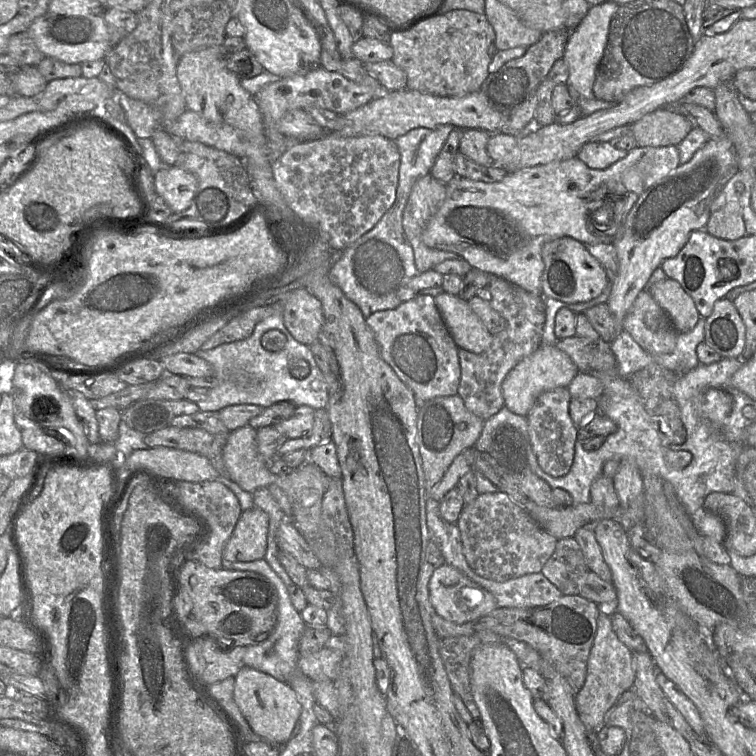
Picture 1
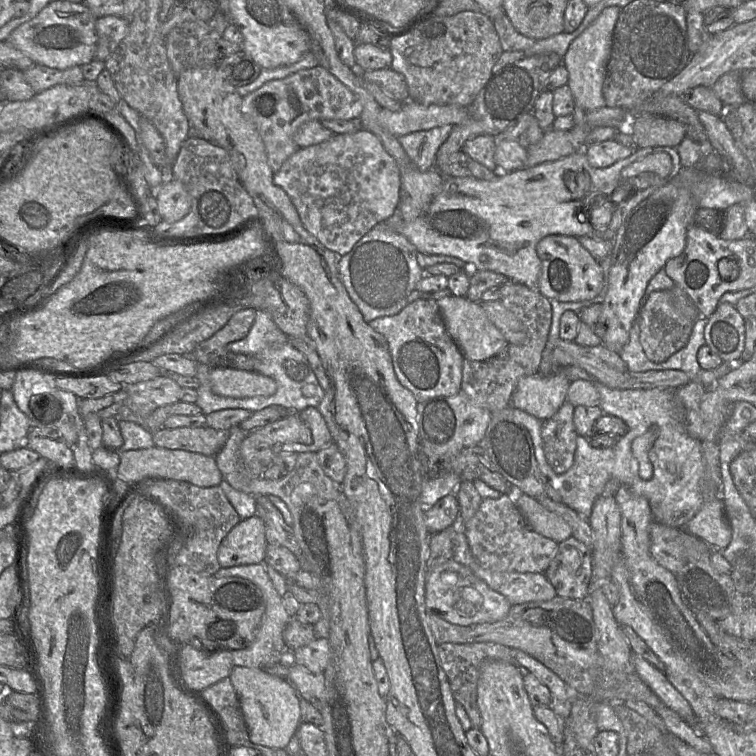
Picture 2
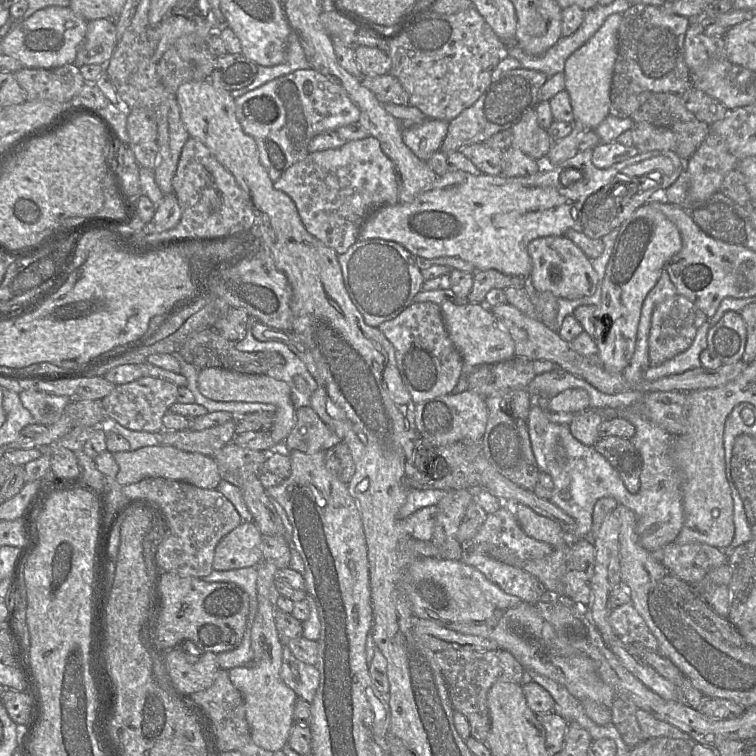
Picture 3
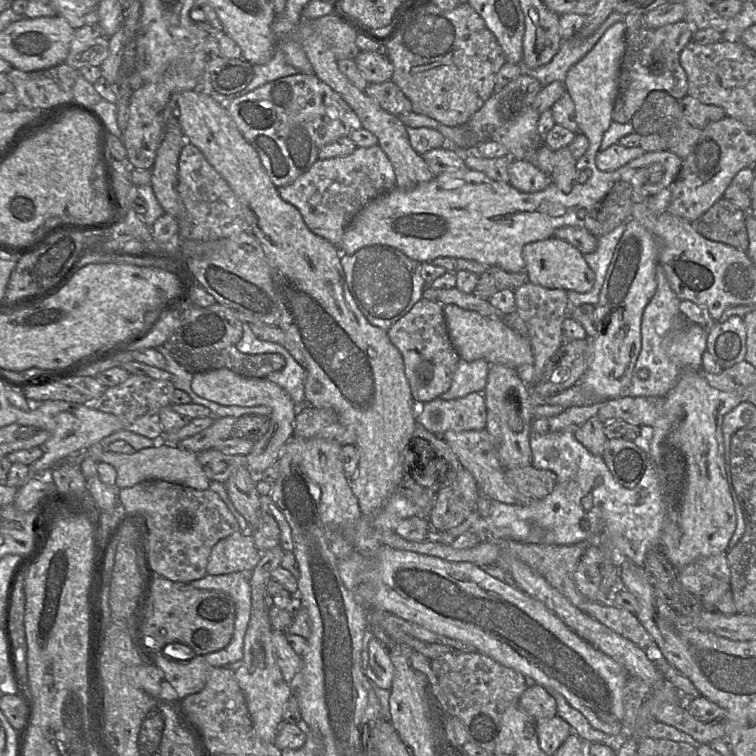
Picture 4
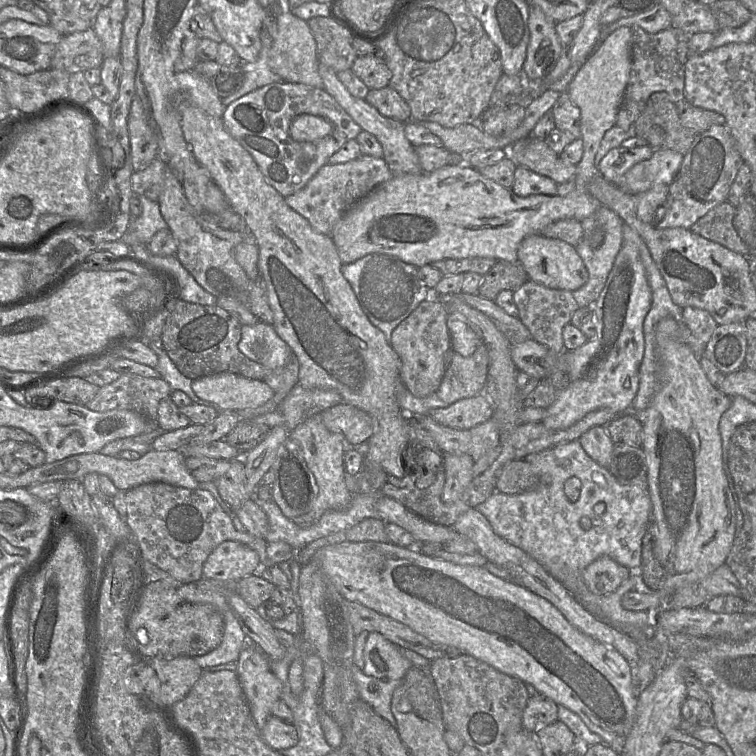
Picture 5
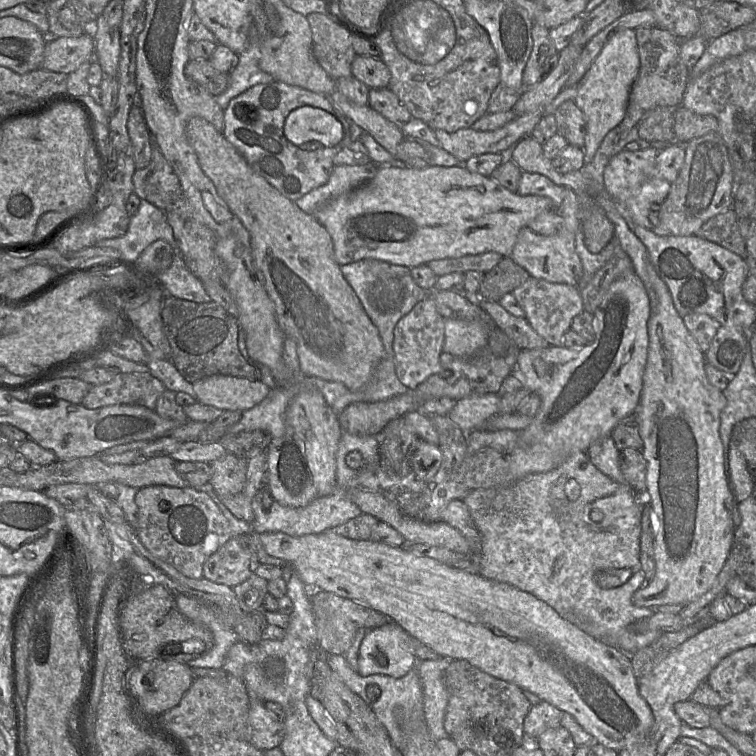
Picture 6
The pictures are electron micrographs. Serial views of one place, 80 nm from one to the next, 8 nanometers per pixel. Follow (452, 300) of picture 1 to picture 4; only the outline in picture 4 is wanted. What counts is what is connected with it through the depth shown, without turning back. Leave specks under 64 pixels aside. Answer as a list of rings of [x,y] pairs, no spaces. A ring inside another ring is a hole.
[[[453,304],[443,306],[443,313],[449,338],[460,358],[466,362],[484,359],[490,365],[501,364],[514,369],[534,364],[530,341],[509,328],[502,319],[485,317]]]

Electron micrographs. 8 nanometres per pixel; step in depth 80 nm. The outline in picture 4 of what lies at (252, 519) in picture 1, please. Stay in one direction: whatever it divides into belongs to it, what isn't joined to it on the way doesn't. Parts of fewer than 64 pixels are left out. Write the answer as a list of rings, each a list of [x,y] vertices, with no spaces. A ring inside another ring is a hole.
[[[240,530],[220,539],[212,547],[206,571],[210,575],[252,572],[261,557],[251,533]]]

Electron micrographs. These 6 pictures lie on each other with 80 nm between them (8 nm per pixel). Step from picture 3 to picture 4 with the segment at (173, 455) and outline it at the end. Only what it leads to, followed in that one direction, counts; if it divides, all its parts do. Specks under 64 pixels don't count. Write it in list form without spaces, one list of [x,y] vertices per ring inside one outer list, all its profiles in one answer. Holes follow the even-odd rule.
[[[161,444],[159,447],[144,448],[133,454],[122,454],[105,450],[100,456],[117,472],[115,485],[120,488],[132,487],[148,480],[163,480],[190,487],[196,490],[209,489],[210,480],[205,475],[197,459],[197,453],[180,448],[177,445]]]

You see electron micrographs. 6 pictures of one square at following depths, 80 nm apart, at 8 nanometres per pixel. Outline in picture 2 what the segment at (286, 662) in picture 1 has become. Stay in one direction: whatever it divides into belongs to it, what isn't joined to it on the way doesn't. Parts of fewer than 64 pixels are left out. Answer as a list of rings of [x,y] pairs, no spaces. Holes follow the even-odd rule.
[[[258,563],[232,566],[229,568],[220,568],[214,574],[214,576],[217,578],[238,576],[251,581],[258,588],[260,588],[266,603],[266,611],[263,615],[260,628],[254,641],[244,649],[232,651],[233,665],[263,669],[276,663],[286,661],[290,652],[286,648],[282,634],[285,626],[292,616],[287,613],[282,602],[282,596],[280,596],[274,588],[272,581],[267,573],[266,565],[264,563]]]

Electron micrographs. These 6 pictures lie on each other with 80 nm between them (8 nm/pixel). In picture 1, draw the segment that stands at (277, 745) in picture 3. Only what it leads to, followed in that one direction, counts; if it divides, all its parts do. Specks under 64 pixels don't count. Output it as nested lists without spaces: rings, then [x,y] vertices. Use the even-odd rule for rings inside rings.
[[[243,666],[234,677],[233,699],[252,731],[260,736],[263,742],[271,745],[285,745],[301,714],[301,705],[296,693],[288,683],[278,681],[272,676],[253,668]]]

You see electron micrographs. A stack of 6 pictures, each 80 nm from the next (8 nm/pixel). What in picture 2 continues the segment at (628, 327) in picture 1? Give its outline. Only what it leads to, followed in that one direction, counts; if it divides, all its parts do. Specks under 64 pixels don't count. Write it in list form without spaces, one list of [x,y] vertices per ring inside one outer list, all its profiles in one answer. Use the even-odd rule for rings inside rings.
[[[654,291],[641,306],[636,321],[639,323],[640,343],[647,358],[660,363],[687,345],[697,320],[690,320],[679,312],[669,291]]]

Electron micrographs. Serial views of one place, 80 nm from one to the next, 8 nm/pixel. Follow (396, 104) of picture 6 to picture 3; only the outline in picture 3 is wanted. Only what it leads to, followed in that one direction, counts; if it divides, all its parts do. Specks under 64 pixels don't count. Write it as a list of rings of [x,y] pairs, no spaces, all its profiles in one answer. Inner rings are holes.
[[[392,74],[363,75],[363,86],[372,91],[379,102],[408,106],[410,98],[400,81]]]

